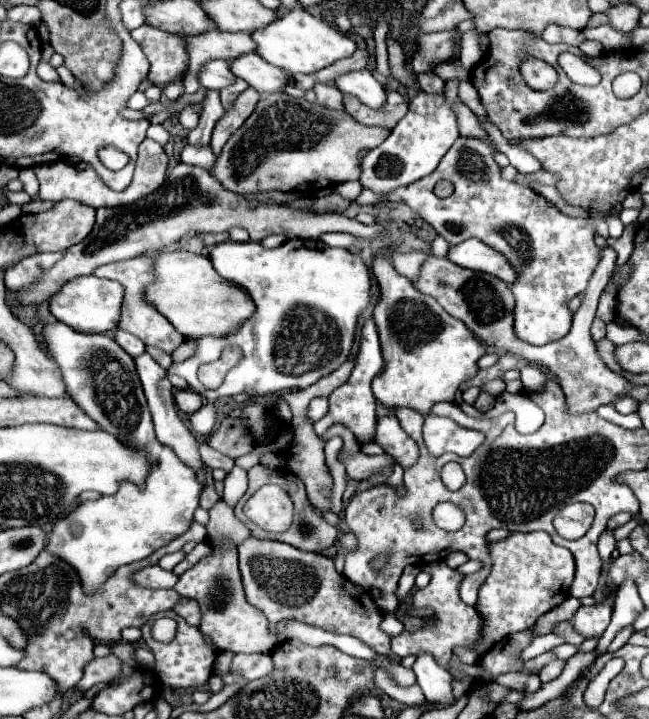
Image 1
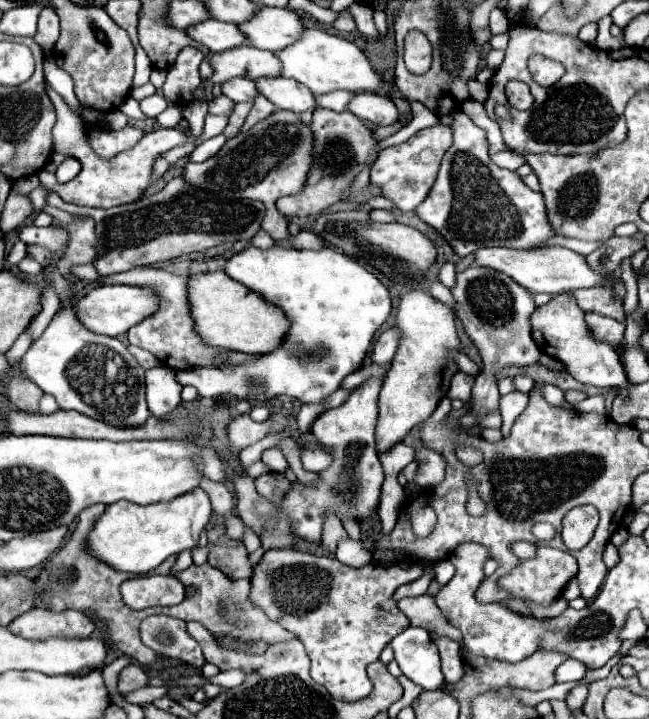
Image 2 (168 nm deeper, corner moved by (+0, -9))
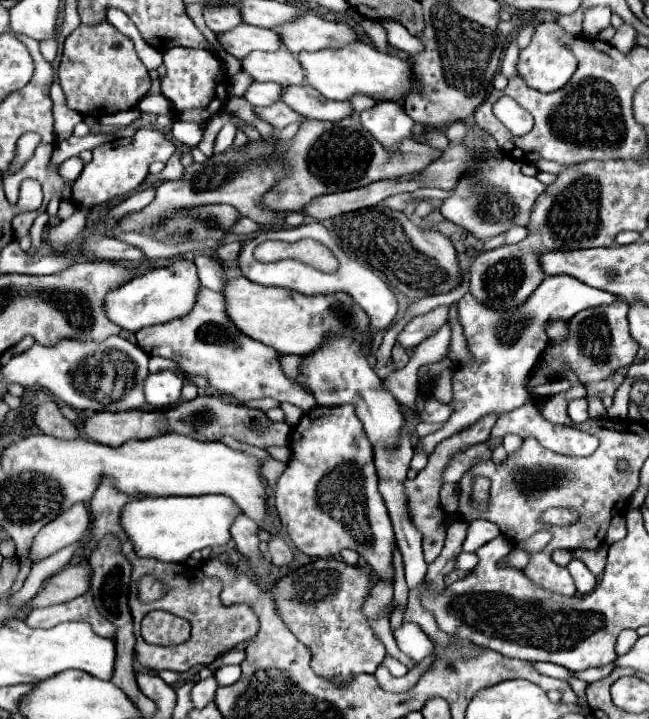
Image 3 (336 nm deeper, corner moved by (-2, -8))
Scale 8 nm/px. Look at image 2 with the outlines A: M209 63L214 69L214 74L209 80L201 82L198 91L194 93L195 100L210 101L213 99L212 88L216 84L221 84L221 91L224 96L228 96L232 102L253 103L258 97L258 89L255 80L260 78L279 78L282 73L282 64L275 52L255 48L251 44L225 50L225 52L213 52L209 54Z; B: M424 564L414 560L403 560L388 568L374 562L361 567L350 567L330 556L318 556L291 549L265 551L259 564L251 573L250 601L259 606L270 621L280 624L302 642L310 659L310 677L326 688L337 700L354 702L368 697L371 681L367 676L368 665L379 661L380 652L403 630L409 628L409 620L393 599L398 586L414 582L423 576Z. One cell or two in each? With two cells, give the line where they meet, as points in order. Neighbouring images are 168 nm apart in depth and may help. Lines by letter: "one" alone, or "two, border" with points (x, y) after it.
A: two, border (254, 81), (245, 77), (234, 77), (221, 85)
B: one

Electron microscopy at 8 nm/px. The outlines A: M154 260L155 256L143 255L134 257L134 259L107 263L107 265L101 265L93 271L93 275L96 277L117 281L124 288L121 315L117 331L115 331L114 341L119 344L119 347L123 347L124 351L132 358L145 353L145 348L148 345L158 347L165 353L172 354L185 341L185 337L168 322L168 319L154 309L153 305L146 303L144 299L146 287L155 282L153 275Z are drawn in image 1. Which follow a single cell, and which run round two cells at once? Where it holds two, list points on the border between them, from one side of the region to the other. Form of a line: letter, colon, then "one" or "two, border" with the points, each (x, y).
A: two, border (117, 330), (126, 330), (134, 334), (146, 345)

